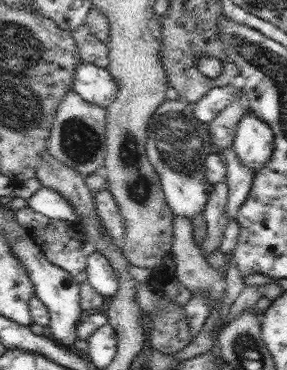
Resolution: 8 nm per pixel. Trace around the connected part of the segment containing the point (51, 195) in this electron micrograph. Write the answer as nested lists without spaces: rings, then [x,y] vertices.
[[[43,185],[27,199],[27,202],[35,212],[44,214],[49,218],[69,220],[69,222],[77,223],[81,220],[79,213],[75,211],[75,207],[69,203],[69,200],[65,199],[59,191]]]

